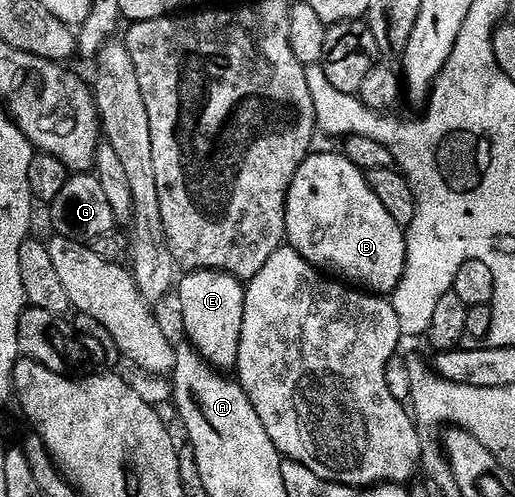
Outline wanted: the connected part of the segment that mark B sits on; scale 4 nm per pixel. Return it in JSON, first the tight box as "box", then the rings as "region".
{"box":[286,152,407,296],"region":[[[312,152],[303,161],[301,168],[297,168],[297,176],[293,176],[293,184],[289,188],[289,196],[287,197],[286,241],[310,266],[314,266],[316,270],[324,275],[338,276],[344,283],[350,284],[355,288],[362,288],[364,291],[376,296],[390,296],[394,294],[403,279],[405,264],[407,263],[407,235],[404,227],[399,226],[397,220],[393,220],[393,216],[389,216],[389,212],[385,212],[385,207],[381,205],[381,200],[377,200],[377,196],[373,196],[373,188],[369,188],[366,173],[358,170],[347,159],[346,154],[342,152],[336,152],[336,154],[318,154],[318,152]]]}

